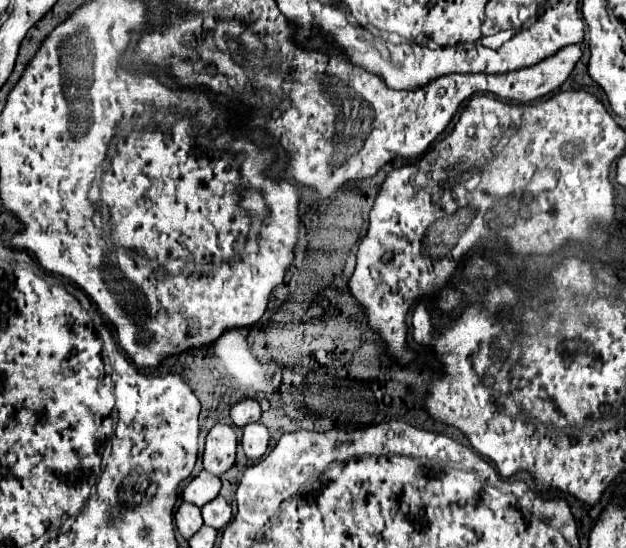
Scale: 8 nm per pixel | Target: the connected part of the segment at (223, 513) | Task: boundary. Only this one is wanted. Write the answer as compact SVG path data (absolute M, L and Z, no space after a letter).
M217 496L215 500L207 502L201 508L201 514L203 514L203 522L207 526L211 526L215 530L221 530L231 520L231 506L225 502L223 496Z

